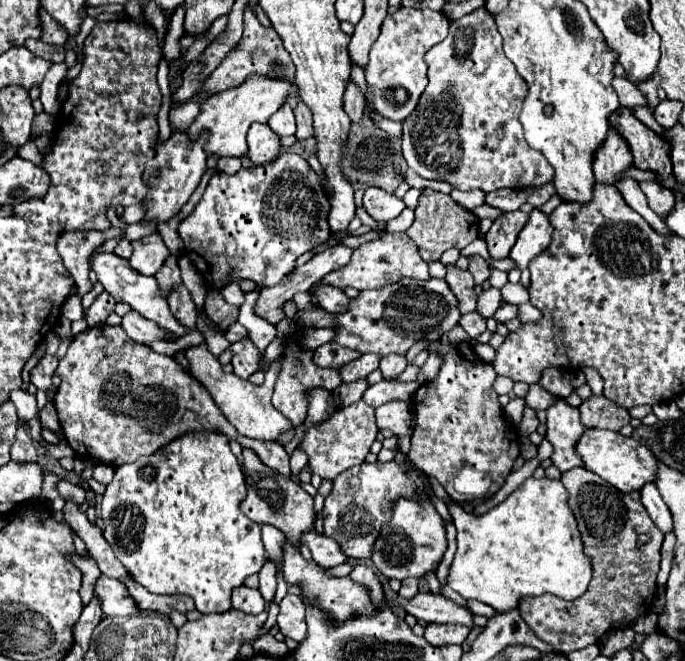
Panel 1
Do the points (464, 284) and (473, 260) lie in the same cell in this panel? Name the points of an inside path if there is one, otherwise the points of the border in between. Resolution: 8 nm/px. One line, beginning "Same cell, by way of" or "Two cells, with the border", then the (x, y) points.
Two cells, with the border (467, 270), (471, 273), (471, 276), (474, 278), (475, 284), (478, 287)

